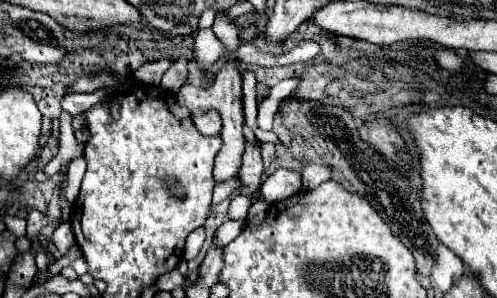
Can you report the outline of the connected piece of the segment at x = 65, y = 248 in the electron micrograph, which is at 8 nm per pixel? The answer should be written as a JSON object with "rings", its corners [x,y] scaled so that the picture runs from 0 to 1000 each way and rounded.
{"rings":[[[121,752],[121,758],[109,772],[109,785],[105,785],[105,819],[109,819],[109,832],[113,832],[117,852],[137,859],[141,832],[153,819],[149,779],[145,779],[141,752]]]}

